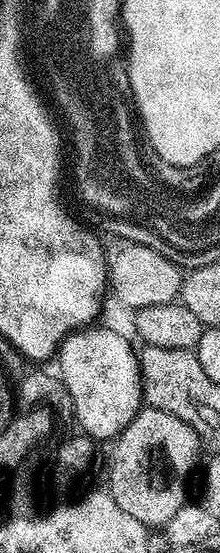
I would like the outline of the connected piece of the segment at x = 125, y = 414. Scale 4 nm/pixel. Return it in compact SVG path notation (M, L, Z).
M81 328L68 335L63 342L60 343L58 357L62 364L62 374L60 381L63 382L64 387L70 392L72 397L72 406L75 410L75 421L80 421L80 426L85 435L93 440L101 440L100 438L108 438L107 440L114 440L126 428L126 424L130 424L130 420L134 420L134 416L142 409L142 387L140 384L140 360L137 351L132 350L132 346L119 334L116 330L92 330L96 328Z

